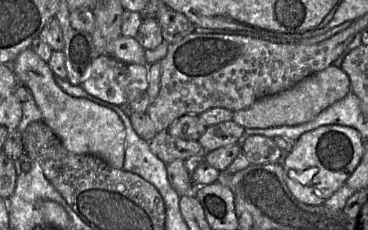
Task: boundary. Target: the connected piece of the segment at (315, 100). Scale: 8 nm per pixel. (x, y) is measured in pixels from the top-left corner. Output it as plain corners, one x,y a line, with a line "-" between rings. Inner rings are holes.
330,65
287,90
259,99
246,109
234,112
232,120
245,129
296,126
312,121
319,113
343,99
350,91
348,75
341,67

